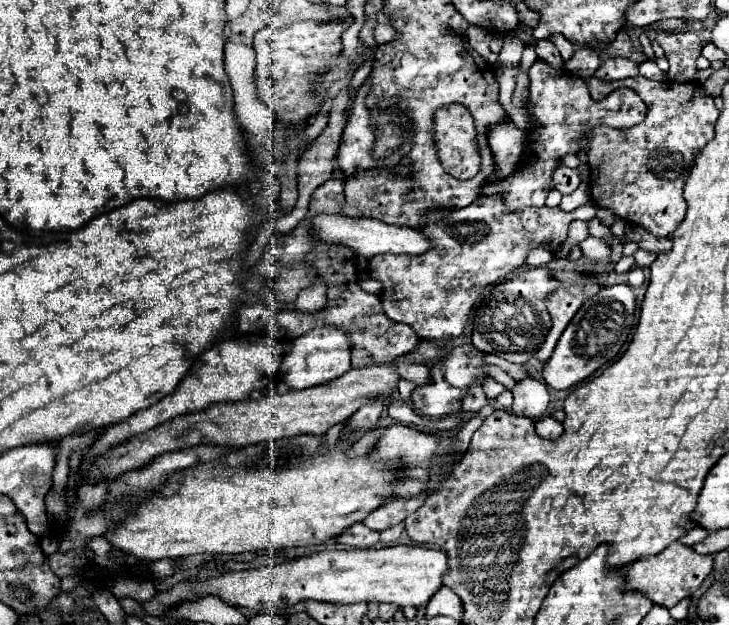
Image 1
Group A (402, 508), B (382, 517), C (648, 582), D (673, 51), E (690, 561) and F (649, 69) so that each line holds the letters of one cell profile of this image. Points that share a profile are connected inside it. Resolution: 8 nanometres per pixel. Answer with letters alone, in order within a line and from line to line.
A B
C E
D
F

